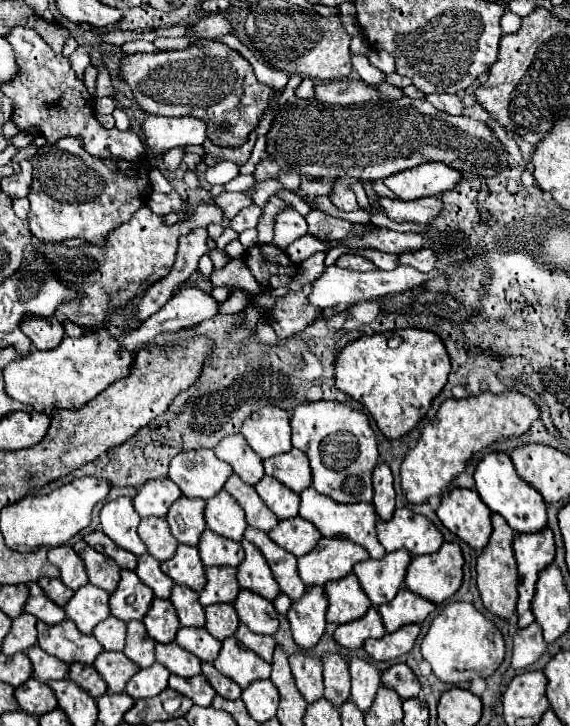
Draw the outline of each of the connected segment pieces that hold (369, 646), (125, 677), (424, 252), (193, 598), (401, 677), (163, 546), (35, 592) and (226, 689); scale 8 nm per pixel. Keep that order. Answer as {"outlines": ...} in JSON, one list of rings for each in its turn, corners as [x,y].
{"outlines":[[[[406,624],[392,634],[384,634],[380,640],[366,640],[364,650],[374,660],[382,660],[382,662],[396,660],[412,650],[418,632],[420,632],[418,624]]],[[[102,652],[94,662],[94,668],[104,678],[104,682],[108,684],[108,692],[112,694],[124,692],[126,682],[140,670],[138,666],[134,666],[136,664],[126,658],[124,652]]],[[[422,248],[418,252],[408,252],[408,254],[400,256],[400,264],[410,264],[416,270],[422,270],[422,272],[434,270],[436,262],[438,262],[438,254],[432,252],[430,248]]],[[[176,584],[172,588],[172,596],[170,596],[170,602],[174,604],[176,612],[178,612],[178,618],[180,618],[180,624],[182,626],[196,626],[196,628],[202,628],[206,624],[206,618],[204,618],[204,608],[198,600],[198,594],[188,588],[188,586],[180,586]]],[[[394,664],[392,668],[382,672],[382,684],[394,690],[402,700],[418,696],[420,682],[414,672],[406,664]]],[[[144,518],[138,526],[138,536],[148,546],[148,552],[160,562],[170,560],[176,554],[178,542],[164,518]]],[[[36,582],[28,584],[28,588],[30,588],[30,596],[26,600],[24,612],[34,614],[38,620],[42,620],[46,624],[60,624],[66,618],[64,610],[60,606],[56,606]]],[[[202,662],[202,674],[208,678],[208,684],[222,696],[228,700],[238,700],[242,694],[242,688],[236,686],[236,682],[232,682],[230,678],[226,678],[224,674],[220,674],[214,664],[210,662]]]]}

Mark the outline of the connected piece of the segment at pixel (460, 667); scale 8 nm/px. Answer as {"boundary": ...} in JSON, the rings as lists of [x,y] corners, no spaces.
{"boundary":[[[450,602],[430,624],[422,640],[422,656],[432,666],[436,678],[448,684],[488,678],[504,660],[504,640],[500,630],[468,602]]]}

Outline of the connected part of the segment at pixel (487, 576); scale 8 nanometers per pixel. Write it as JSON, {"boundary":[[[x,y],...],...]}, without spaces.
{"boundary":[[[492,514],[492,526],[494,532],[490,536],[490,542],[476,560],[476,574],[478,574],[476,582],[484,608],[502,620],[510,620],[512,614],[516,612],[516,602],[518,602],[518,572],[512,550],[514,530],[504,522],[504,518],[500,518],[500,514]]]}

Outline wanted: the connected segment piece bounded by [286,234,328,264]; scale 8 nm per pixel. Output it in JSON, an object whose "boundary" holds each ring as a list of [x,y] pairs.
{"boundary":[[[306,234],[304,238],[298,238],[296,242],[292,242],[292,244],[286,248],[286,254],[288,254],[288,258],[290,258],[294,264],[300,264],[300,262],[304,262],[306,258],[310,258],[314,252],[326,250],[326,248],[328,248],[326,242],[320,242],[320,240],[316,240],[314,236]]]}

